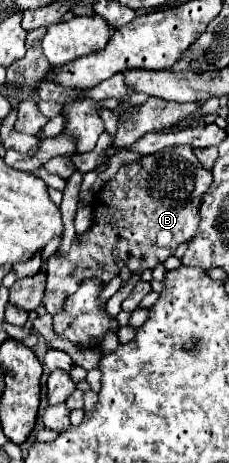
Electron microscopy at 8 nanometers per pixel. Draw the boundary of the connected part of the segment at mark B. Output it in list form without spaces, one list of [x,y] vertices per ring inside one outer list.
[[[169,147],[145,155],[141,163],[121,167],[115,179],[97,193],[93,229],[81,235],[81,245],[75,243],[65,257],[49,257],[43,295],[47,313],[59,313],[63,301],[75,293],[83,277],[99,277],[103,283],[109,283],[119,275],[115,257],[121,257],[131,273],[141,273],[163,263],[181,243],[191,241],[199,227],[201,197],[211,181],[211,171],[205,171],[199,165],[191,147]]]

